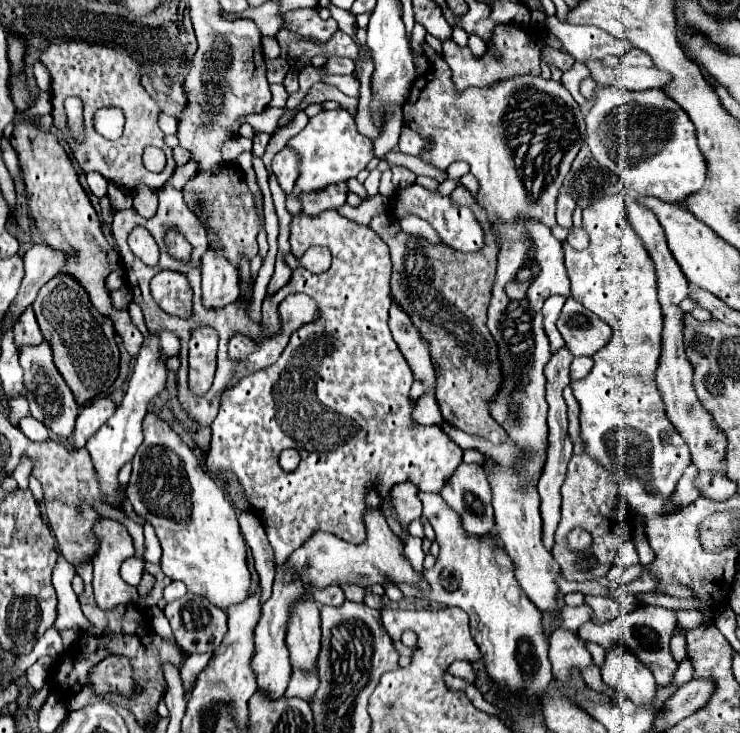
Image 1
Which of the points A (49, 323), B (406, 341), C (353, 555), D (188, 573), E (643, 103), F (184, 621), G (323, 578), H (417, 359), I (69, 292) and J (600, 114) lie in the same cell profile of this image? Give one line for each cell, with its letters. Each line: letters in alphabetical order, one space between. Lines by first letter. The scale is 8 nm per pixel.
A I
B H
C G
D
E J
F

